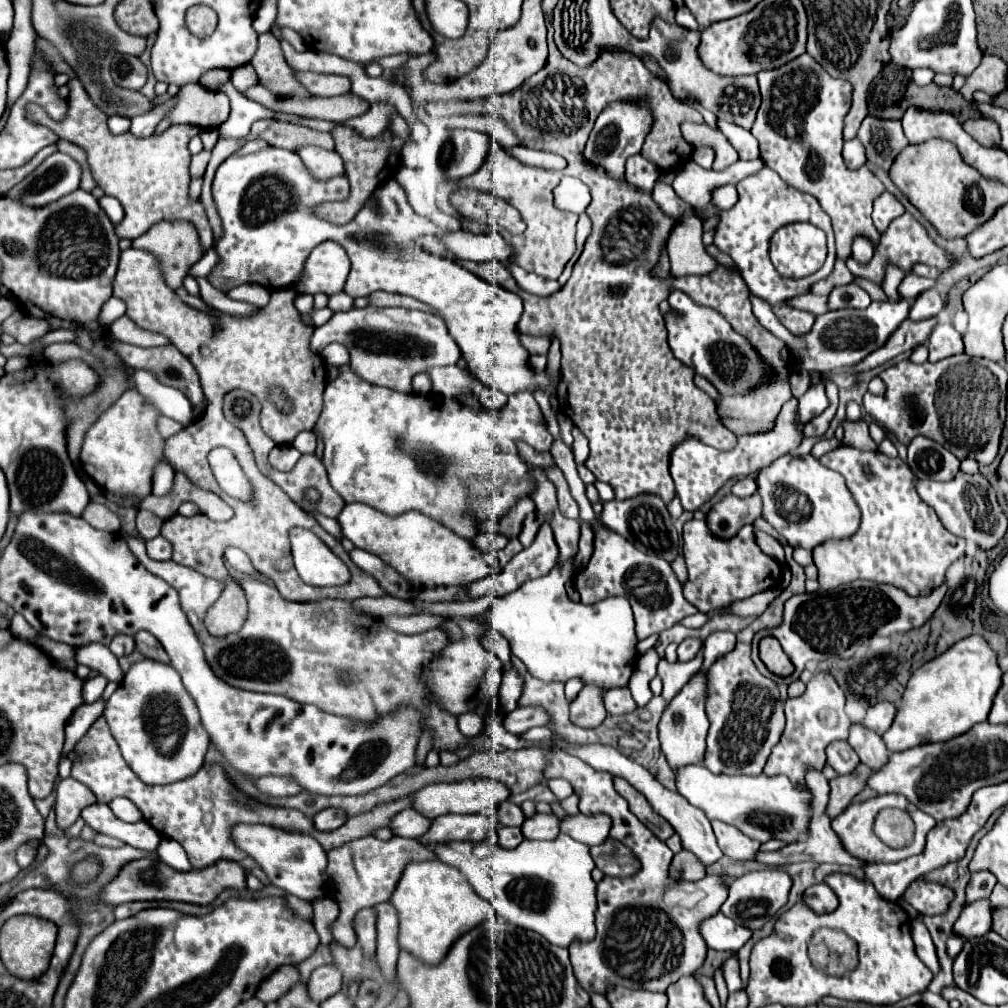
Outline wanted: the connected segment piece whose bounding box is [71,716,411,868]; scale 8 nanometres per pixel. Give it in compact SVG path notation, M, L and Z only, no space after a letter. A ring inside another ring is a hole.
M99 716L93 722L93 726L89 728L89 732L75 744L75 754L79 758L73 760L71 776L75 780L83 782L85 786L89 786L95 792L97 802L109 804L117 796L129 798L143 812L143 818L161 836L173 838L185 848L193 868L205 868L209 864L215 864L215 860L223 860L223 858L237 860L237 862L247 858L247 854L243 850L239 850L239 846L231 840L231 828L235 824L267 824L267 826L283 828L289 832L297 830L297 832L313 836L323 846L323 850L329 852L331 848L343 846L355 838L373 836L375 830L387 828L389 822L393 820L393 816L397 816L401 810L411 808L411 802L409 802L411 796L403 796L399 800L379 804L377 808L371 808L371 812L349 818L347 824L343 824L337 830L319 832L317 828L313 828L313 818L303 816L303 812L293 810L293 808L269 806L269 804L263 804L263 802L247 796L245 792L237 790L219 764L211 764L211 766L203 764L199 772L195 772L193 776L189 776L181 782L173 782L173 784L165 784L165 786L149 786L149 784L141 782L139 776L123 760L119 746L115 742L115 738L111 736L111 732L107 728L107 720L103 716Z

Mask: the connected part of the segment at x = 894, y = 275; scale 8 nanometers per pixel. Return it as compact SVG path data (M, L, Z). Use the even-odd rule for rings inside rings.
M887 266L887 272L885 272L885 294L889 300L901 300L897 288L903 280L903 272L897 268L897 266Z

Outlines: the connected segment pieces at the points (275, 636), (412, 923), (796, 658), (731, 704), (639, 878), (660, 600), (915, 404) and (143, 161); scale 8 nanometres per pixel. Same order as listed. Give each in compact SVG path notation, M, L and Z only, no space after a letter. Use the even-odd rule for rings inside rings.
M125 536L125 540L151 574L163 578L179 592L181 606L201 638L207 662L225 682L251 692L283 694L295 702L313 704L323 712L363 722L373 722L373 718L389 714L399 704L415 706L423 712L425 730L433 732L437 750L457 750L465 746L467 738L457 728L457 716L439 704L439 698L423 678L425 666L449 644L445 630L436 628L411 636L399 634L387 628L383 620L359 612L349 600L289 602L279 596L275 586L255 578L235 578L247 596L249 616L241 632L217 638L203 628L203 618L224 584L193 568L179 566L173 560L151 560L141 538ZM345 672L351 676L349 682L339 678L339 674Z
M439 860L411 862L389 900L399 912L399 946L425 964L437 964L463 932L483 922L487 902L475 894L465 876Z
M855 580L833 590L803 592L791 596L785 602L781 624L777 628L771 628L767 634L775 636L781 642L783 650L795 664L793 676L787 678L787 682L793 682L799 678L809 660L821 662L831 656L837 656L853 644L871 638L879 630L879 636L889 636L893 632L909 632L913 628L923 626L941 604L945 592L947 586L943 584L935 588L929 596L913 598L895 586L877 584L869 580Z
M737 642L735 650L727 656L719 658L707 672L709 686L707 686L707 716L711 722L709 734L707 734L707 748L703 766L709 768L715 774L759 774L763 772L763 766L771 754L771 748L779 742L783 728L785 728L785 712L783 702L779 698L779 688L773 680L765 678L751 660L751 646Z
M547 750L547 764L543 776L565 778L571 782L573 790L581 796L579 810L587 816L591 814L609 814L613 818L611 838L629 846L635 856L641 860L643 868L631 878L611 878L605 876L597 884L597 912L595 926L597 934L589 942L575 940L571 944L571 964L573 972L579 978L579 984L585 992L597 992L605 996L613 986L625 986L631 990L643 988L643 982L649 982L649 992L665 992L681 976L695 974L707 956L707 944L699 936L699 924L711 914L717 914L719 906L727 898L729 880L727 876L705 876L699 882L679 882L669 878L669 864L673 852L665 842L655 838L647 826L629 810L627 800L623 800L613 788L613 776L607 772L595 772L583 760L563 754L561 750ZM671 884L671 892L689 892L701 894L699 900L691 906L675 904L673 900L665 902L665 888ZM641 918L641 928L639 928Z
M554 440L550 453L557 462L557 466L563 470L565 480L569 482L571 494L575 496L575 500L579 504L580 520L591 524L595 534L593 556L587 562L587 566L581 572L577 572L579 580L575 580L575 588L581 596L581 602L593 604L607 596L625 596L633 606L635 624L637 624L635 632L637 632L639 640L645 640L655 632L663 632L663 630L675 626L677 622L681 622L683 618L695 614L697 608L685 600L681 582L677 580L675 572L671 570L671 564L667 564L665 560L661 560L657 556L639 552L631 542L627 542L623 536L607 530L599 522L598 516L591 510L591 502L585 496L585 484L581 482L581 478L577 474L572 450L562 440Z
M967 354L951 356L941 362L921 366L903 360L879 374L887 384L885 396L863 396L865 412L893 432L899 442L909 444L915 436L929 436L951 450L959 460L975 458L991 464L999 452L1005 426L1007 372L995 362L971 358Z
M77 78L69 80L69 114L67 120L55 122L51 120L41 108L35 104L27 108L31 114L31 120L39 126L51 128L61 140L69 140L81 148L85 148L89 166L93 170L93 176L99 184L99 188L105 190L105 194L117 198L121 206L125 208L125 218L121 224L115 226L119 238L137 238L145 230L149 230L155 222L161 220L189 220L195 224L203 250L209 250L213 246L213 232L205 214L205 208L201 200L189 198L189 162L191 152L187 148L189 140L197 136L201 130L197 126L169 126L165 132L149 136L149 138L137 138L131 132L125 132L121 136L115 136L107 128L107 114L99 110L93 100L87 96L87 90Z

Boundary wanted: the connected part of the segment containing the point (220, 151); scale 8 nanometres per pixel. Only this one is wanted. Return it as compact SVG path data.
M229 138L229 140L219 140L217 146L213 148L213 156L207 164L207 172L205 172L205 204L207 210L213 208L213 196L211 196L211 182L213 182L213 174L217 170L217 166L229 158L233 152L237 152L241 146L245 144L245 138Z

